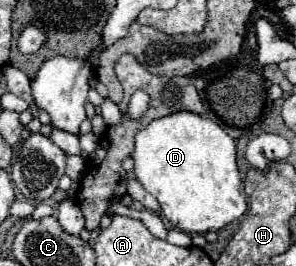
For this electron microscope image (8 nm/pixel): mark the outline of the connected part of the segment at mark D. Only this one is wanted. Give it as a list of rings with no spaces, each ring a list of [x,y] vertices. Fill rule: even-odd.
[[[178,111],[154,119],[136,133],[132,159],[136,179],[160,201],[164,217],[186,233],[218,231],[248,211],[246,195],[240,193],[236,143],[222,125],[208,117]]]

